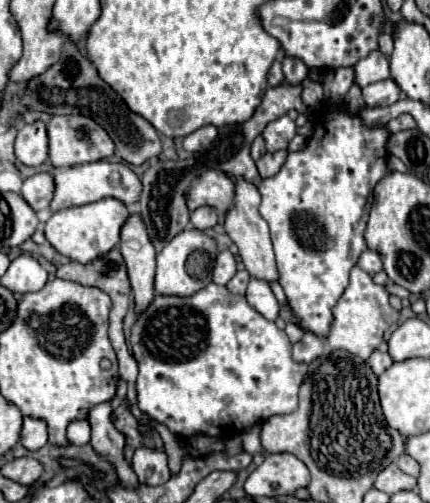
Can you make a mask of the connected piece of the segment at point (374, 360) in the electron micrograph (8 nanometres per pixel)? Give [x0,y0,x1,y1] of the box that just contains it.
[369,350,393,376]

